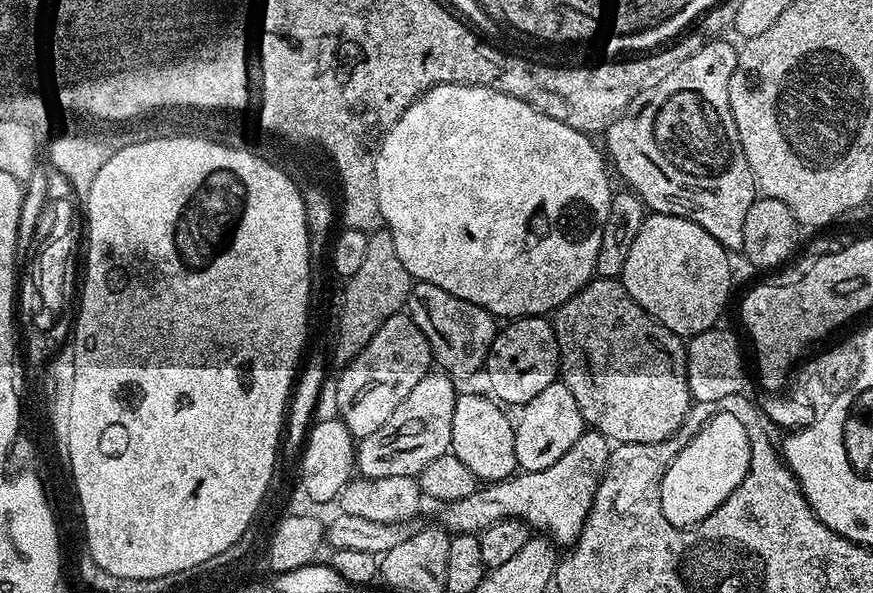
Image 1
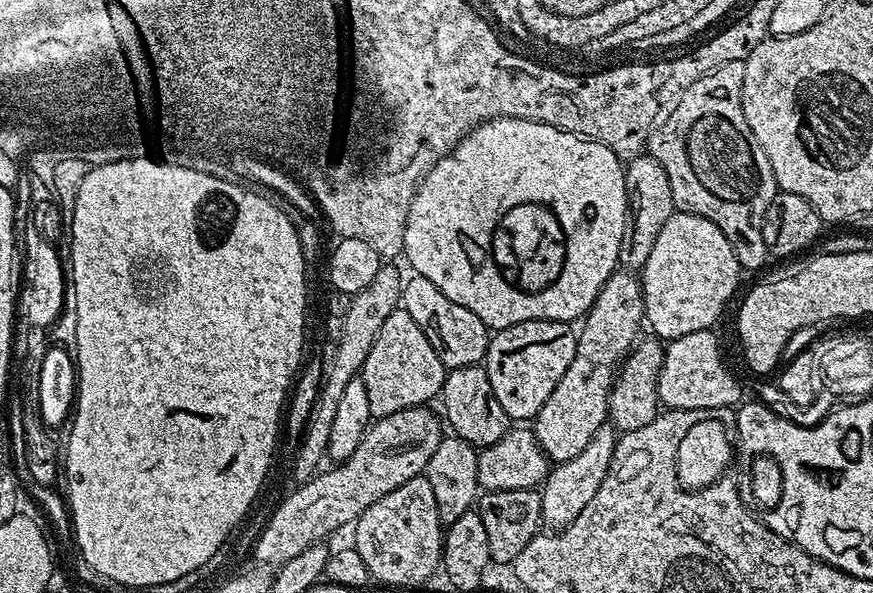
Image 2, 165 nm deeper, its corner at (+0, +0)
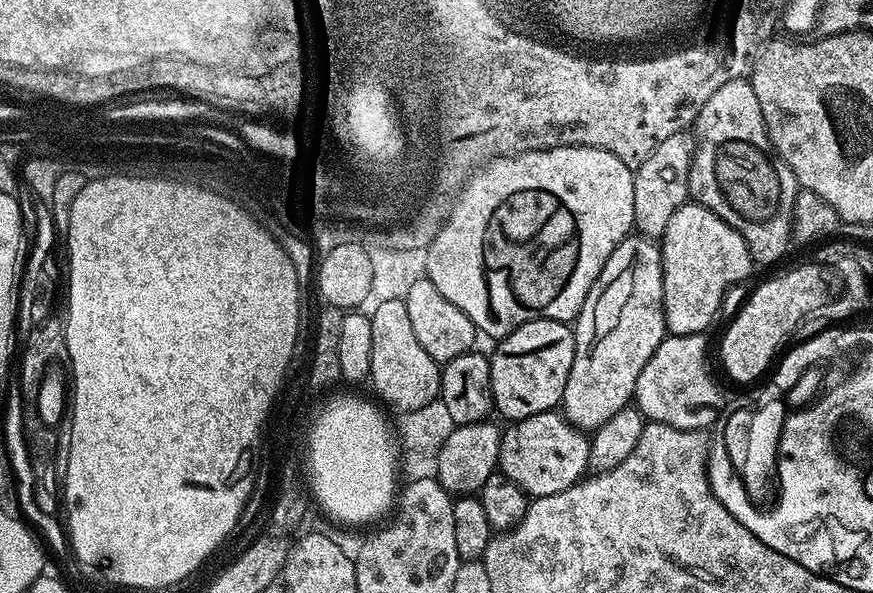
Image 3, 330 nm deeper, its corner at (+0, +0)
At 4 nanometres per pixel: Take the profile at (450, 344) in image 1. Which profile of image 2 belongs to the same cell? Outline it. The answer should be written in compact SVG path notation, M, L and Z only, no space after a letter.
M412 274L402 284L402 307L422 326L422 334L430 338L430 346L434 346L434 354L438 354L445 369L465 368L471 364L480 364L488 355L490 330L478 318L478 314L470 314L466 306L458 306L458 302L450 302L430 278Z

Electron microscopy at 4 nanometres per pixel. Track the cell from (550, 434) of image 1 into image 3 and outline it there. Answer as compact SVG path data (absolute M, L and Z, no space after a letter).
M639 234L625 236L614 254L606 258L602 274L590 286L590 294L586 294L586 302L574 321L574 366L570 366L570 378L566 378L562 414L576 428L601 428L618 410L629 407L642 366L650 362L666 335L663 289L657 241Z

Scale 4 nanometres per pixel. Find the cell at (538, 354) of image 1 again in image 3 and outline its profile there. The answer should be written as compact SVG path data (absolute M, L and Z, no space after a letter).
M531 320L515 328L497 344L500 345L497 346L496 353L491 353L490 356L490 382L495 411L501 412L505 421L515 422L534 414L559 409L566 390L566 378L570 378L570 366L574 366L575 331L563 320Z

